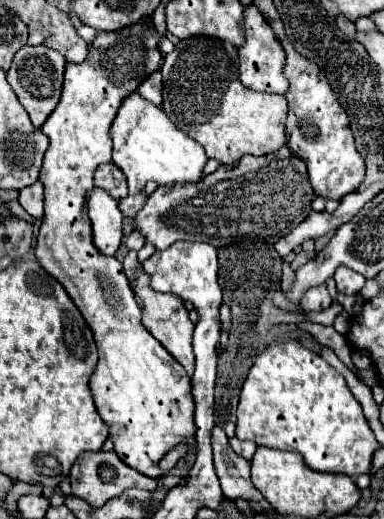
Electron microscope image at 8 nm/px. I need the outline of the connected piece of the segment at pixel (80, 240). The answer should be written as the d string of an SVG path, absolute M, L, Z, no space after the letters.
M152 16L150 20L146 22L136 22L132 26L126 26L126 28L120 28L118 32L98 32L96 40L88 44L88 56L82 64L66 64L66 74L64 74L64 88L62 88L62 98L60 98L60 104L56 106L56 110L50 114L50 118L46 120L46 124L40 128L48 138L50 138L50 146L46 150L46 156L44 156L44 164L42 164L42 172L40 172L40 180L44 184L44 220L42 220L42 226L40 226L40 234L38 234L38 244L34 248L36 252L36 258L40 262L40 266L50 274L54 276L68 292L68 296L74 300L74 304L78 306L78 310L82 312L84 320L88 322L92 334L94 334L94 340L96 340L96 346L98 346L98 354L100 354L100 360L98 360L98 366L90 378L90 390L94 394L94 400L96 400L96 408L98 408L98 414L102 416L102 420L108 424L110 428L110 440L114 442L114 452L118 454L118 458L122 462L126 462L130 468L138 470L140 474L146 474L146 476L152 476L152 478L158 478L160 476L160 470L158 470L158 462L162 460L162 456L172 450L176 444L180 442L188 442L190 444L190 450L192 446L196 444L194 440L194 396L192 396L192 382L186 374L186 370L166 352L166 348L144 328L144 324L140 322L142 320L142 310L134 298L134 292L132 288L128 286L128 280L122 272L122 264L114 258L114 256L106 256L106 254L100 254L100 250L96 248L94 238L92 238L92 224L88 220L88 214L86 214L86 196L90 194L90 190L94 188L94 170L104 164L104 162L110 162L112 160L112 140L110 140L110 126L114 122L114 116L118 114L118 108L122 104L122 100L126 100L126 96L134 94L138 90L138 86L146 80L146 76L154 74L160 70L160 62L162 62L162 52L158 50L158 42L162 40L160 32L156 30L154 22L152 22Z

